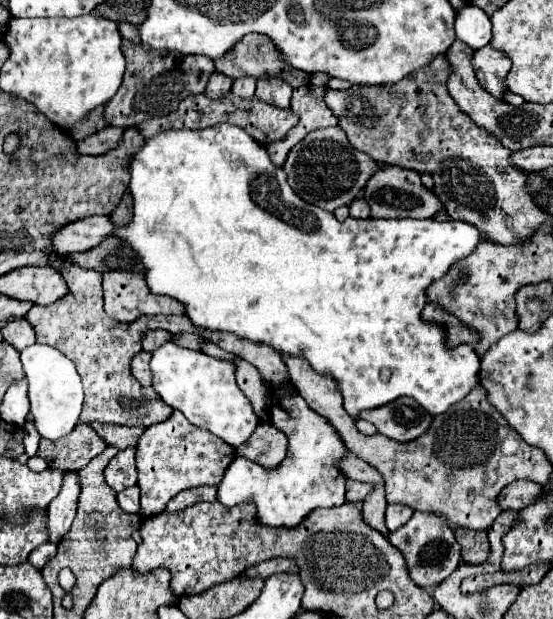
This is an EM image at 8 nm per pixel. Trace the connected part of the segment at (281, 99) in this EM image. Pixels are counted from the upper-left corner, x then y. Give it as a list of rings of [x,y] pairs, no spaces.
[[[266,79],[258,81],[256,97],[264,103],[276,105],[280,109],[288,109],[290,95],[292,95],[292,87],[286,85],[284,81],[266,81]]]

